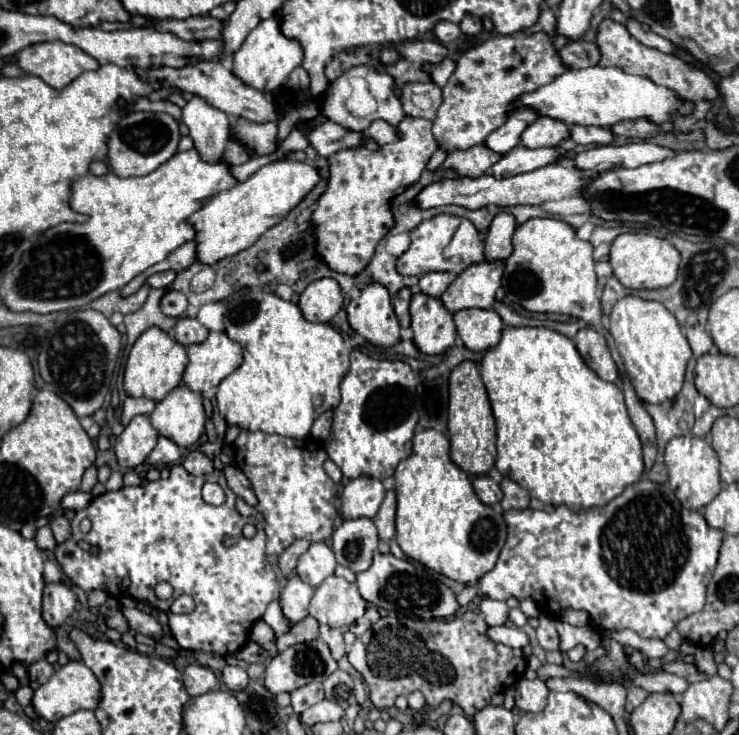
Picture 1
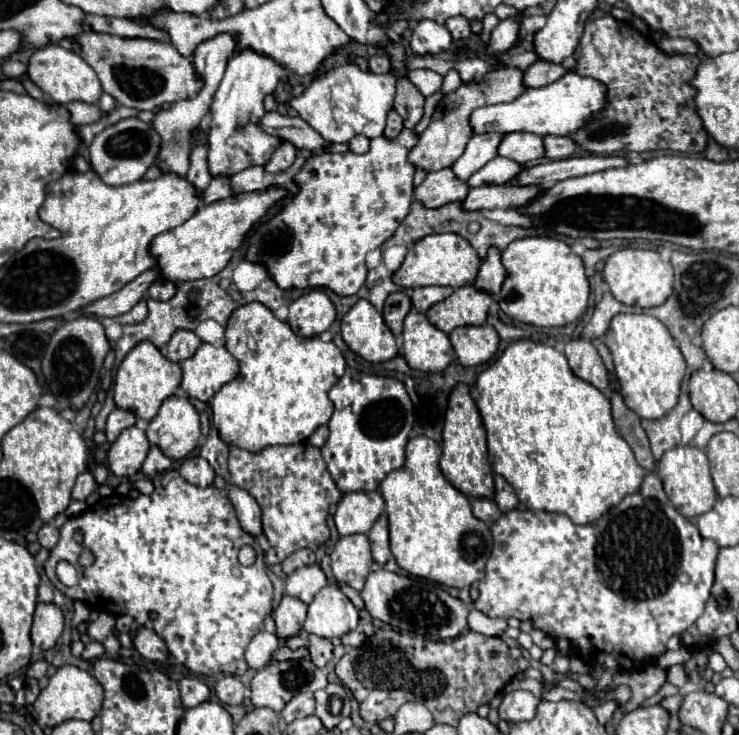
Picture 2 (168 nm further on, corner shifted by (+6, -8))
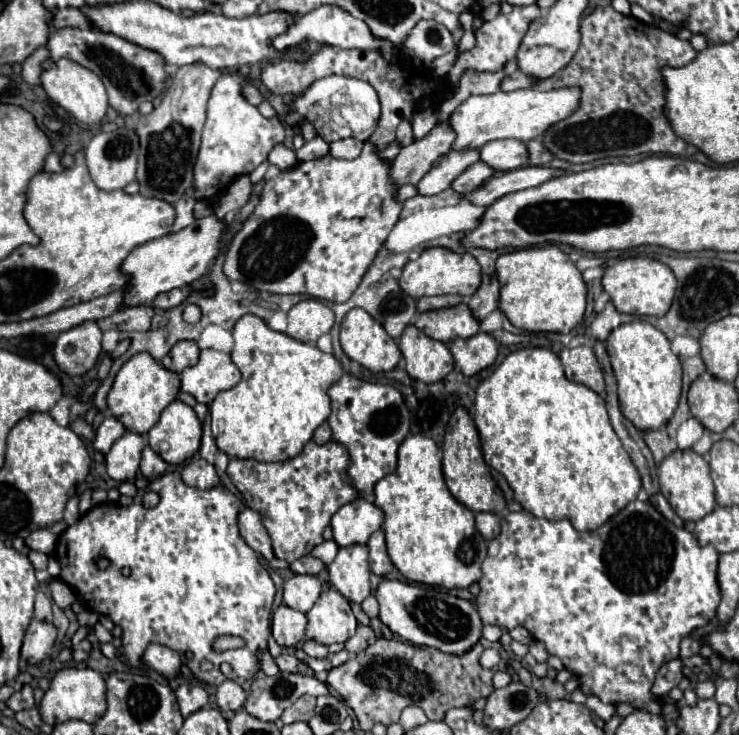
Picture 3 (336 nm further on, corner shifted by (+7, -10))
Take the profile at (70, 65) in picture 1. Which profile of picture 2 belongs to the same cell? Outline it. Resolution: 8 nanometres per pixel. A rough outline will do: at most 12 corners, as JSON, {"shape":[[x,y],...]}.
{"shape":[[57,44],[33,52],[27,76],[57,104],[97,104],[101,82]]}

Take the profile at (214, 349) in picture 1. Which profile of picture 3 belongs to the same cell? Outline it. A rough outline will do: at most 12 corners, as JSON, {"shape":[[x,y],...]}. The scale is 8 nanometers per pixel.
{"shape":[[202,350],[180,378],[184,392],[210,404],[242,374],[228,354]]}

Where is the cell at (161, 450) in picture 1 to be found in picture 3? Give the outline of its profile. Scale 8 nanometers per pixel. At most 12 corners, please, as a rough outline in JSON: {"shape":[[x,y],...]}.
{"shape":[[150,446],[142,450],[140,472],[148,480],[168,468]]}

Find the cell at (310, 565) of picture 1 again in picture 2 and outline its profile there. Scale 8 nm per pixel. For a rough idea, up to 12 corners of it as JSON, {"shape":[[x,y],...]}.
{"shape":[[319,564],[287,576],[287,594],[309,604],[327,576]]}

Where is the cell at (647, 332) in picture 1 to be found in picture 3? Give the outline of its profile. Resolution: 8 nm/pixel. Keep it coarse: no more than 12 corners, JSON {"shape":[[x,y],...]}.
{"shape":[[636,320],[606,350],[624,418],[658,430],[682,392],[668,338]]}

